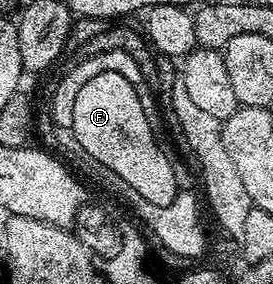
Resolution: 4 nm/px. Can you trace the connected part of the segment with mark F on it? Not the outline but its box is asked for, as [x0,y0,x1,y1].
[76,75,178,207]

